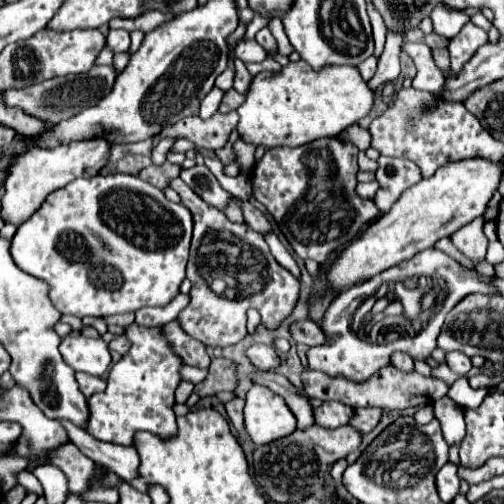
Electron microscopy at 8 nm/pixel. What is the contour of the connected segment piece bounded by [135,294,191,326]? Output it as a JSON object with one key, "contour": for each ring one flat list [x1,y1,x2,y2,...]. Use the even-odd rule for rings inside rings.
{"contour":[[179,294,175,296,169,304,165,306,143,306,137,310,135,322,141,326,165,326,167,322,177,320,179,312,191,302,189,294]]}

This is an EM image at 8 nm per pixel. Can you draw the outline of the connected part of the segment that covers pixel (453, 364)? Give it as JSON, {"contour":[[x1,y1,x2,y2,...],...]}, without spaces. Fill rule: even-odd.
{"contour":[[459,352,447,354,447,364,449,364,449,368,451,368,457,376,465,376,465,374,473,368,471,358,465,356,465,354,459,354]]}

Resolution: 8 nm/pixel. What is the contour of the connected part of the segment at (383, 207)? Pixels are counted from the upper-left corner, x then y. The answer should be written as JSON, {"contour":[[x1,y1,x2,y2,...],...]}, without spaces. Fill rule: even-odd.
{"contour":[[381,156,377,162,379,170,375,172,375,176,379,182,379,190,373,202,379,206,381,212,387,212,407,188,421,182,421,172,411,160,403,158]]}

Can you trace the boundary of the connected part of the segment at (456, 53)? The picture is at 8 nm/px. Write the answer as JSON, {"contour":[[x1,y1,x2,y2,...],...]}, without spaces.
{"contour":[[465,24,457,36,449,40,449,54,451,54,451,70,461,70,461,66,475,54,475,50,487,42,487,34,473,26]]}

